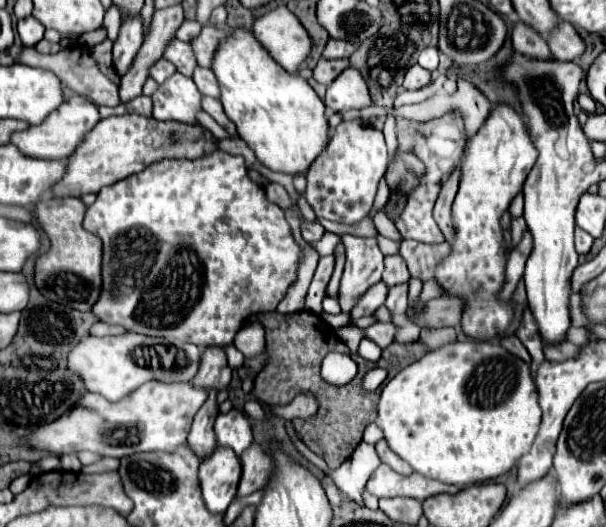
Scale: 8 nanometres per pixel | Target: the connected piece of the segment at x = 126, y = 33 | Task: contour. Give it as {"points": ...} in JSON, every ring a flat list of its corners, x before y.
{"points":[[129,17,121,23,121,31,117,41,113,43,113,67,115,71,121,75,125,75,125,71,129,69,129,65,133,63,139,47,141,47,141,39,143,39,143,31,141,31,141,17]]}

